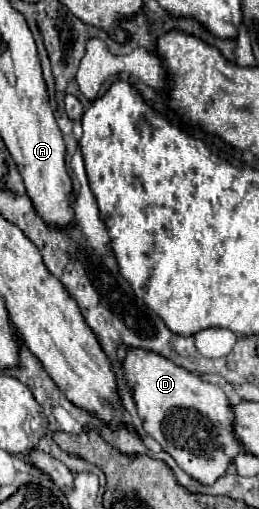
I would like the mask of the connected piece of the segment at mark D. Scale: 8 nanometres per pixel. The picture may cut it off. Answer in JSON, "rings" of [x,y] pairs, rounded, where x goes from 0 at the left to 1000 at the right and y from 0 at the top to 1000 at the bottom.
{"rings":[[[494,682],[471,721],[486,756],[517,760],[517,788],[541,823],[556,823],[564,851],[772,949],[819,953],[865,933],[880,910],[927,886],[927,870],[896,847],[903,811],[865,768],[687,721],[656,705],[541,682]]]}

